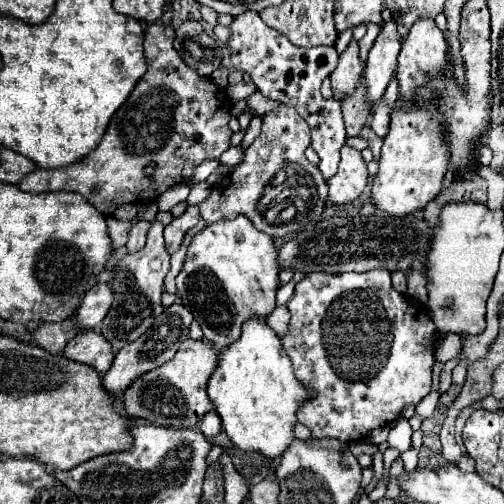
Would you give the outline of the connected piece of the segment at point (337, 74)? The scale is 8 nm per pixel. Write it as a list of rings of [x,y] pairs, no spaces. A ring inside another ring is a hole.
[[[352,38],[348,48],[338,56],[338,66],[330,74],[330,82],[334,88],[334,98],[342,100],[346,94],[354,92],[360,82],[364,64],[358,58],[358,42]]]

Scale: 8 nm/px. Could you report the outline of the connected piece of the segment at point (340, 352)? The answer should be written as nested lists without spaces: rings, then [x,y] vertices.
[[[370,270],[364,274],[358,272],[344,272],[344,274],[324,274],[324,272],[314,272],[304,276],[302,282],[296,284],[294,294],[288,302],[288,310],[292,314],[290,318],[290,334],[282,338],[282,346],[292,360],[294,376],[304,384],[304,388],[312,394],[304,404],[300,404],[296,418],[300,424],[310,428],[312,438],[336,438],[340,442],[356,442],[364,440],[370,430],[382,428],[394,420],[400,418],[402,408],[408,404],[420,404],[422,398],[426,398],[432,392],[432,366],[434,366],[434,346],[436,346],[436,324],[432,324],[430,318],[418,318],[422,314],[422,308],[418,304],[412,304],[406,300],[404,294],[396,292],[390,282],[388,270]]]

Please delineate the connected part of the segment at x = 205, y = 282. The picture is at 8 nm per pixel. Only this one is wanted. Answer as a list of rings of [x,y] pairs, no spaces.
[[[236,216],[232,220],[220,220],[216,224],[208,224],[192,238],[184,266],[176,276],[176,288],[178,296],[182,298],[182,304],[194,314],[194,320],[202,326],[204,338],[214,342],[214,348],[218,350],[226,348],[240,336],[240,328],[248,318],[252,316],[266,318],[276,306],[278,266],[276,266],[276,246],[272,236],[256,230],[246,216]]]

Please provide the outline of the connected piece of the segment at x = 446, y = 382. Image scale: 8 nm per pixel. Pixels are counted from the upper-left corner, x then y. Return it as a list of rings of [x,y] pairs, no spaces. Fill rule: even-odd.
[[[452,359],[447,361],[443,365],[442,372],[440,374],[440,384],[439,384],[439,392],[443,394],[448,390],[450,385],[452,384],[452,371],[458,365],[458,360]]]

